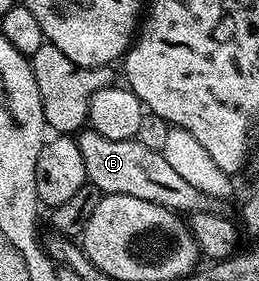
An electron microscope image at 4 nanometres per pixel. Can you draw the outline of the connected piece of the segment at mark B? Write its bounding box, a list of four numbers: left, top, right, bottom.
[76,129,218,213]

